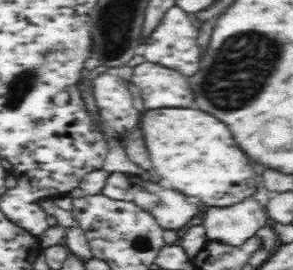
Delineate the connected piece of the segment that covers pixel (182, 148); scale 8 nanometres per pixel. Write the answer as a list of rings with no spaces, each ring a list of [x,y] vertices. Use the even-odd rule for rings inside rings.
[[[164,108],[164,110],[152,110],[148,114],[142,114],[144,118],[140,124],[144,126],[142,132],[146,134],[147,151],[152,158],[152,164],[156,174],[160,176],[158,183],[163,188],[172,188],[182,194],[188,194],[188,198],[197,201],[205,207],[222,208],[232,206],[238,202],[244,202],[246,198],[254,196],[260,188],[260,176],[256,168],[250,168],[246,164],[246,156],[242,156],[242,148],[234,144],[234,136],[230,136],[230,130],[220,120],[214,120],[208,112],[192,110],[192,108]]]

